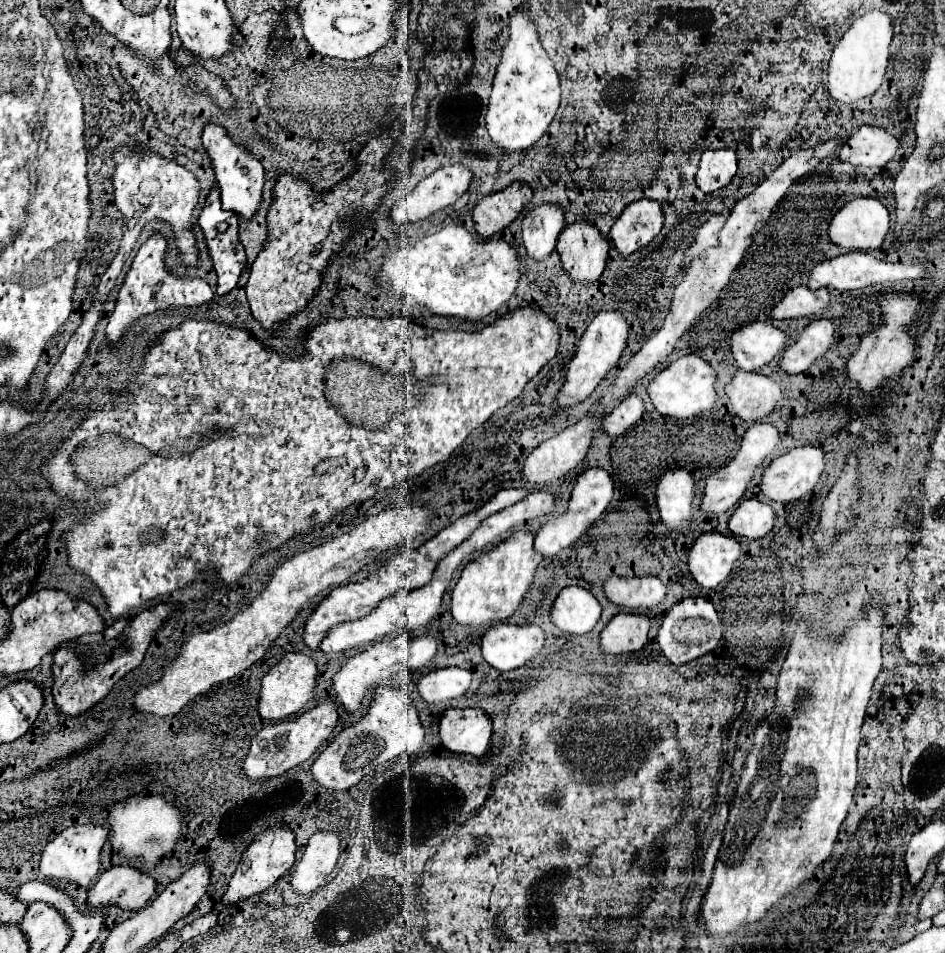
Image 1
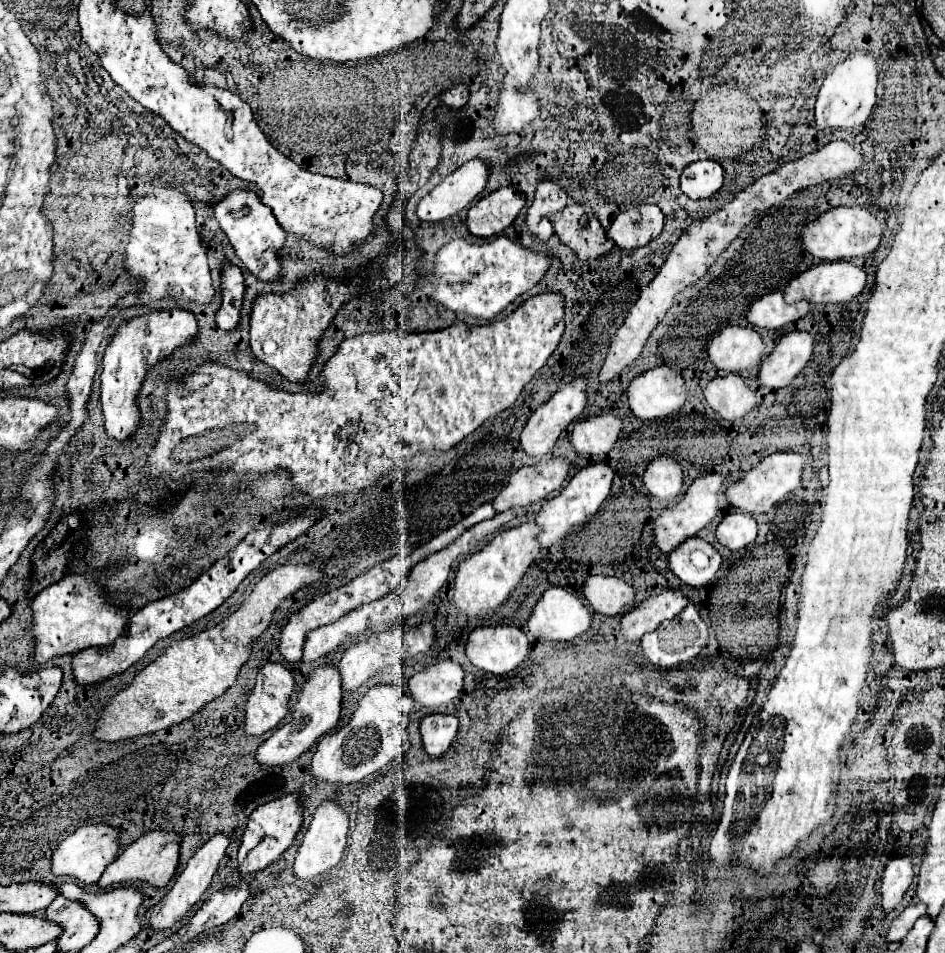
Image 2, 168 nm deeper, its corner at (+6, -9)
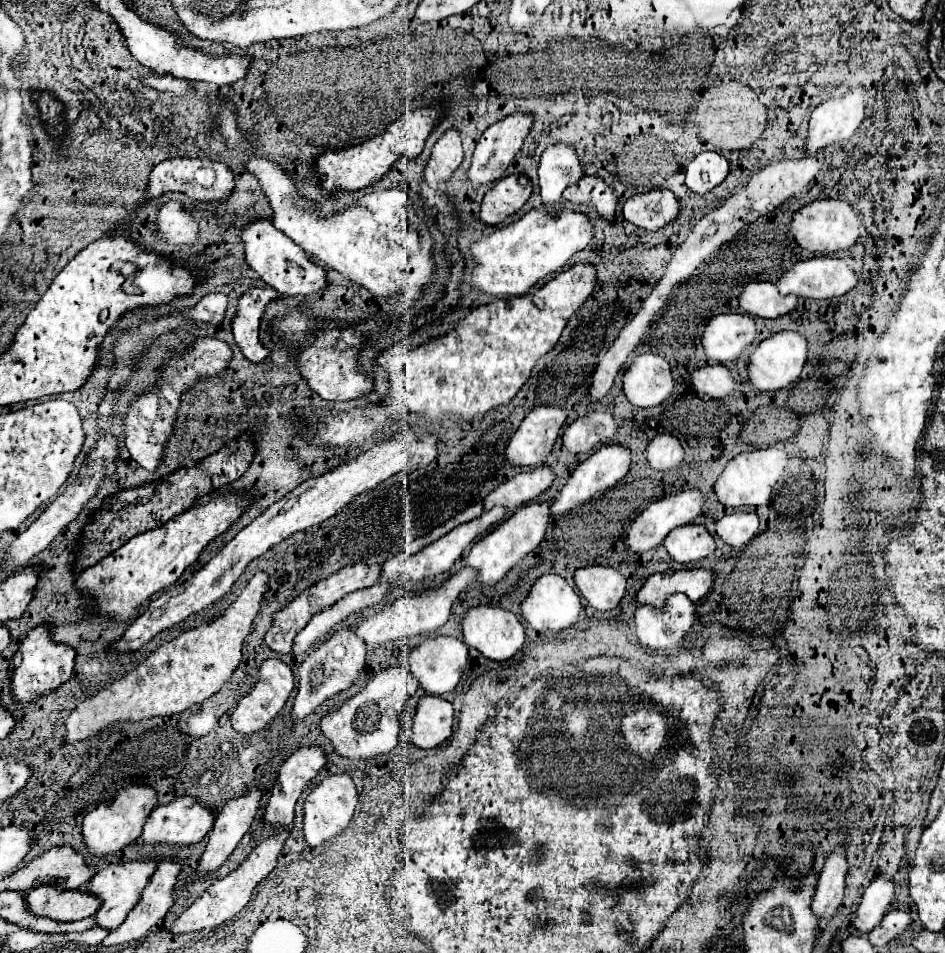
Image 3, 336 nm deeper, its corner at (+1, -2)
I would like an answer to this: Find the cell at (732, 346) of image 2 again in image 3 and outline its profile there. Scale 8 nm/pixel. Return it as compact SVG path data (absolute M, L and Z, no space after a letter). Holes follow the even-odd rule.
M720 313L710 319L702 335L702 347L708 359L716 363L736 359L756 339L756 323L750 315Z

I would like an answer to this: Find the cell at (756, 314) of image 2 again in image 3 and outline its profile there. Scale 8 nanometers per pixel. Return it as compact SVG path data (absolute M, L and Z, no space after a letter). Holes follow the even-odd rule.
M752 281L738 295L738 305L752 317L778 319L798 305L796 295L780 295L778 287L768 281Z

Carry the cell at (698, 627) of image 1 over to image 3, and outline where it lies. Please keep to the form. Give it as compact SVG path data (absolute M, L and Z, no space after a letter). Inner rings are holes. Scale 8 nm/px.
M674 593L660 609L638 605L634 627L640 643L650 649L672 649L688 633L694 621L694 605L682 593Z

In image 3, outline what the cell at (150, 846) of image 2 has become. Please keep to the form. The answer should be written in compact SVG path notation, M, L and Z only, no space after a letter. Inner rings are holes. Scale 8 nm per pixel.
M176 797L168 805L158 805L144 825L144 833L140 837L142 843L172 843L172 845L190 845L204 839L204 835L214 827L214 811L208 805L196 801L194 797Z

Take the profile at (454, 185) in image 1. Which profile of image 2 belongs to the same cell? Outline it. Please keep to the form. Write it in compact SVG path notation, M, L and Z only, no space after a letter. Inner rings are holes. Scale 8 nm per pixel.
M469 160L421 198L415 212L417 218L421 222L439 222L471 206L473 200L483 192L487 176L489 166L485 162Z

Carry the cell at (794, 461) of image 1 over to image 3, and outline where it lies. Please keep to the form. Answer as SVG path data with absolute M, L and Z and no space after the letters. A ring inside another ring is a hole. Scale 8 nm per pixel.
M778 447L756 449L756 451L750 451L750 453L736 455L734 459L728 461L726 469L722 471L722 475L718 477L718 481L714 485L714 493L716 493L718 503L734 507L734 509L768 503L768 499L772 497L776 481L780 481L780 477L784 475L786 463L788 463L786 451L782 451Z

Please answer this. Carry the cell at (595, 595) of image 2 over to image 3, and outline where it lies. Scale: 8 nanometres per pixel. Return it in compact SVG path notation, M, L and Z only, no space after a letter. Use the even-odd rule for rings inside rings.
M584 567L576 569L574 583L582 597L598 611L614 609L626 591L626 579L612 567Z

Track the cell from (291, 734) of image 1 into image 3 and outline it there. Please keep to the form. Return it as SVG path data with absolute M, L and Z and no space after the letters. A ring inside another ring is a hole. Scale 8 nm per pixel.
M344 627L336 631L328 641L320 643L298 667L298 695L294 699L292 717L304 719L308 717L320 703L324 703L328 697L336 695L338 691L348 689L360 675L360 669L366 661L366 645L360 637L356 637L354 627Z

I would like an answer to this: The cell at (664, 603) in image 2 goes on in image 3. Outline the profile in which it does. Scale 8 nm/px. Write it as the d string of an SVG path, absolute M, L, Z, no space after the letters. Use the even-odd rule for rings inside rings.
M682 569L682 571L666 571L654 573L646 579L642 589L638 591L638 603L648 603L654 607L664 605L664 599L672 593L684 591L690 601L700 601L712 591L714 573L708 569Z

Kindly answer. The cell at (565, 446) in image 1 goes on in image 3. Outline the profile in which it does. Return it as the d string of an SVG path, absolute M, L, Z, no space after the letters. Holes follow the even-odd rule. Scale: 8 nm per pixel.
M546 467L520 473L514 477L514 483L502 483L484 497L484 511L490 511L496 505L502 505L506 509L518 509L544 493L552 481L554 473Z

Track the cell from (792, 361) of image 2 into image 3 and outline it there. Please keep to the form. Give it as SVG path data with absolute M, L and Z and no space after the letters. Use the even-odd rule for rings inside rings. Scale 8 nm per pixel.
M780 331L768 339L764 339L750 355L748 361L748 377L750 383L758 391L776 391L792 381L796 381L802 373L802 367L806 363L806 339L800 333L794 331Z

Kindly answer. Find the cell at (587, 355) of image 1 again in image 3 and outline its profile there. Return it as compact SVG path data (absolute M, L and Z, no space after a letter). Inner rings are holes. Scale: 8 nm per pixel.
M542 405L530 411L508 439L506 461L512 467L532 467L542 463L552 451L566 417L566 411L560 407Z

